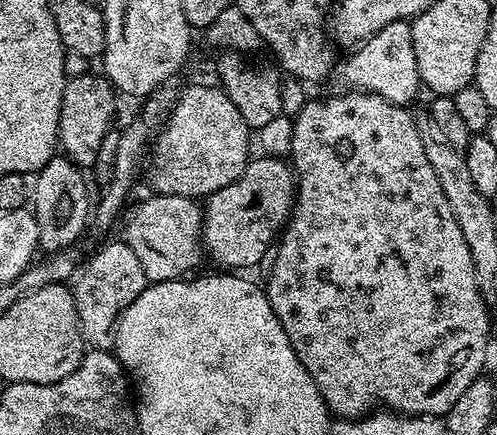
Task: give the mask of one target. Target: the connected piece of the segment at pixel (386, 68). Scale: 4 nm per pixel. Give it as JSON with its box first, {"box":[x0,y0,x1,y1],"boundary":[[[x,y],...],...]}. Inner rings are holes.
{"box":[341,21,420,105],"boundary":[[[403,21],[384,25],[380,33],[365,40],[346,60],[341,60],[342,79],[347,88],[355,91],[371,91],[373,95],[384,97],[395,105],[410,105],[414,94],[420,91],[416,49],[412,49],[410,23]],[[362,47],[362,48],[361,48]],[[359,50],[359,51],[358,51]],[[358,51],[358,52],[357,52]]]}

